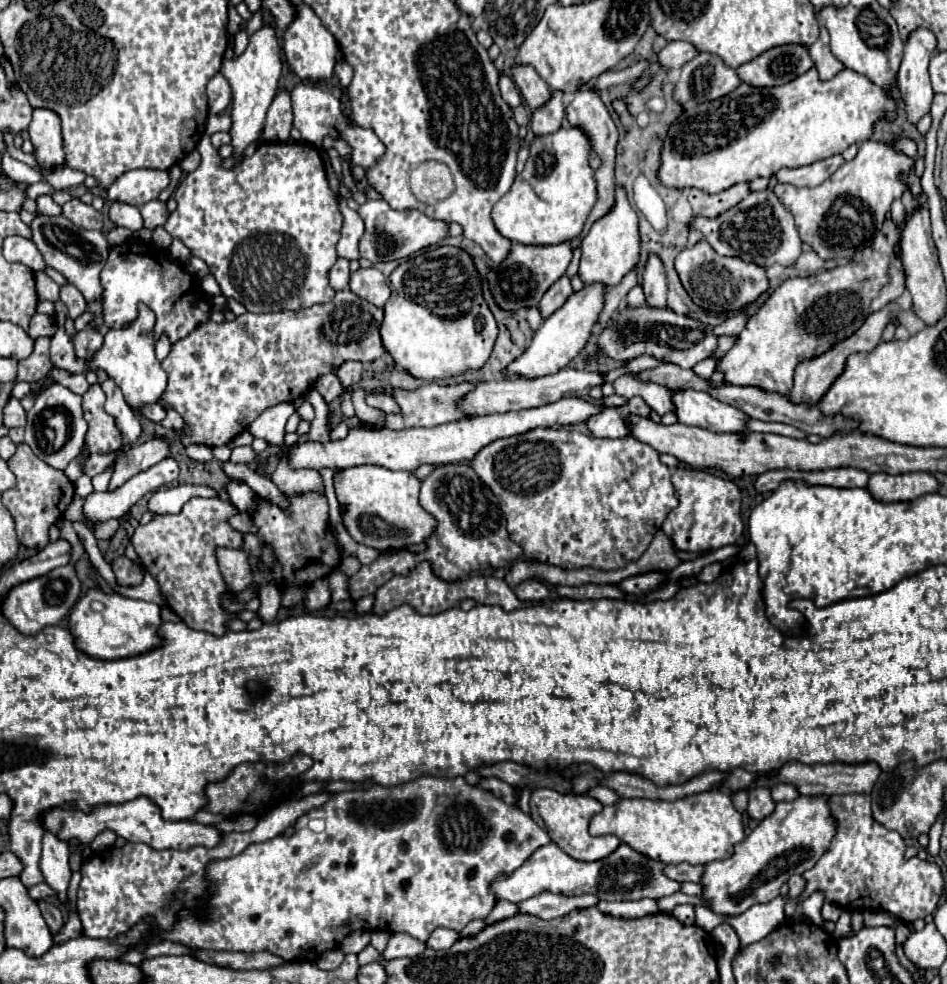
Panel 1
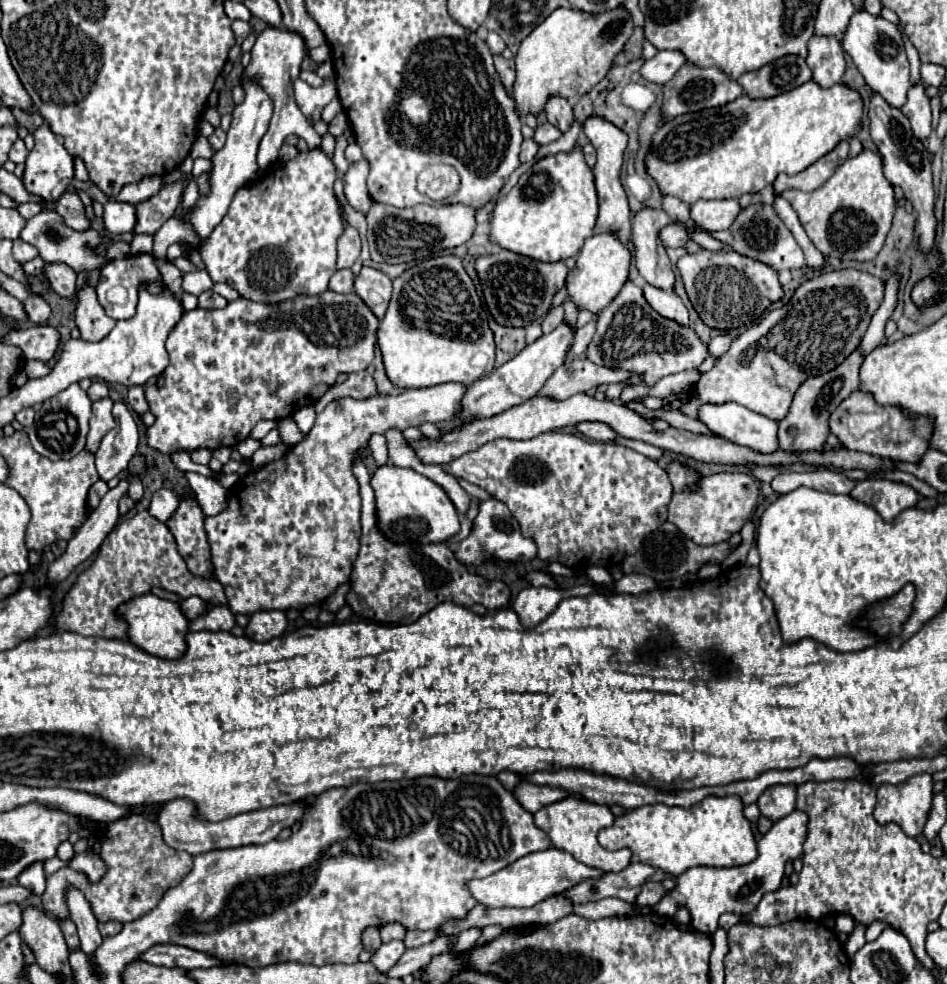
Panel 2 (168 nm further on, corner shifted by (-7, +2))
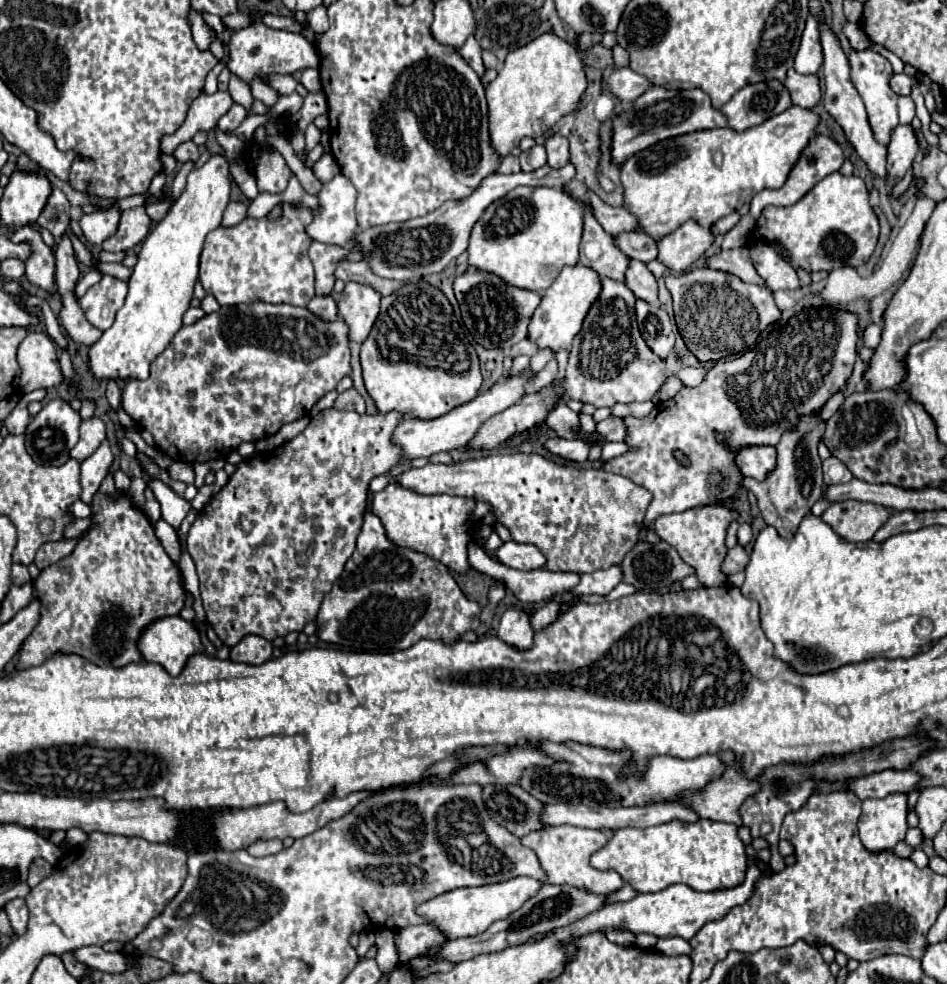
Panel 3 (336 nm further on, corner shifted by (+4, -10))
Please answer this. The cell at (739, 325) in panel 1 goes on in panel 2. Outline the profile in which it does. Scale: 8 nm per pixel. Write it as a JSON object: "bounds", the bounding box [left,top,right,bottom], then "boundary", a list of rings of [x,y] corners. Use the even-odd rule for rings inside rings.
{"bounds":[709,331,733,357],"boundary":[[[721,331],[717,337],[713,337],[709,341],[709,355],[715,355],[715,357],[721,357],[733,343],[733,333],[727,333],[727,331]]]}

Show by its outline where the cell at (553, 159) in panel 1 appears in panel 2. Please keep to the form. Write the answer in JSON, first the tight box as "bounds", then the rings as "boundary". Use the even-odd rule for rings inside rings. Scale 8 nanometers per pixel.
{"bounds":[489,143,597,261],"boundary":[[[575,143],[575,147],[567,153],[547,155],[539,159],[529,171],[525,171],[519,177],[519,183],[503,199],[499,199],[491,215],[489,239],[525,257],[535,257],[539,261],[559,261],[575,255],[583,247],[585,239],[593,235],[595,219],[597,219],[597,189],[593,169],[585,163],[581,145]]]}

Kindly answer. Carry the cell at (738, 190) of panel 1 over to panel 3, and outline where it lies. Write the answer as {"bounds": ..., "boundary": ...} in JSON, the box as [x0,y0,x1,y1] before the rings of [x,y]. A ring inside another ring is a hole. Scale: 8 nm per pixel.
{"bounds":[656,221,714,273],"boundary":[[[686,221],[680,229],[658,241],[656,261],[674,273],[684,273],[704,255],[712,243],[714,235],[708,227],[700,227],[696,221]]]}

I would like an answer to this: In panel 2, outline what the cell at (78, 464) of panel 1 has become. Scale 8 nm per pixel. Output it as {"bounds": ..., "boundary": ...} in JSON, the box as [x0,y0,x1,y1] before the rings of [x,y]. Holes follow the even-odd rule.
{"bounds":[85,397,115,453],"boundary":[[[109,397],[93,401],[93,417],[91,417],[91,429],[87,435],[85,451],[97,453],[101,439],[115,427],[115,419],[111,415],[111,405],[113,405],[113,401]]]}

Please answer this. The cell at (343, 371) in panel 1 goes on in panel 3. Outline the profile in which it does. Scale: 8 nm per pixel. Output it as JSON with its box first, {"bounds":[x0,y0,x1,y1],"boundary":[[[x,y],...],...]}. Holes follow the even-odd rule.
{"bounds":[334,387,364,413],"boundary":[[[352,387],[348,391],[342,391],[334,403],[336,409],[340,411],[356,411],[356,413],[364,413],[364,399],[360,397],[360,393]]]}

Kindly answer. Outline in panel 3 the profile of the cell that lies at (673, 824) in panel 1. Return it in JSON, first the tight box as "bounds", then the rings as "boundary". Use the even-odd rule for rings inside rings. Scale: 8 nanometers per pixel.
{"bounds":[590,819,746,893],"boundary":[[[710,819],[696,823],[670,821],[644,829],[618,829],[610,841],[592,855],[590,865],[600,871],[620,873],[636,893],[662,891],[672,883],[684,883],[694,891],[718,891],[738,887],[744,881],[746,853],[738,837],[738,827],[732,823]]]}

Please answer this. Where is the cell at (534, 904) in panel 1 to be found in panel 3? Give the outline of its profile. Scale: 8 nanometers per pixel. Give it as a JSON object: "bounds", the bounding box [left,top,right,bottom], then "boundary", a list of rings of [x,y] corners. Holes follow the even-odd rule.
{"bounds":[394,925,446,967],"boundary":[[[408,925],[394,931],[398,965],[402,967],[410,959],[422,955],[424,949],[428,949],[428,945],[436,945],[436,941],[446,941],[446,937],[442,933],[436,933],[436,929],[428,929],[428,925]]]}

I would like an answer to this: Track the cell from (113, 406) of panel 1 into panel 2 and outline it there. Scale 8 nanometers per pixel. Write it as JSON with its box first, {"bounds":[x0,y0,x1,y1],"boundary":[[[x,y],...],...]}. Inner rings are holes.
{"bounds":[95,401,139,481],"boundary":[[[123,401],[113,403],[113,417],[117,421],[115,429],[111,429],[103,437],[101,447],[95,453],[97,473],[103,481],[111,481],[121,471],[125,471],[129,459],[135,455],[139,445],[137,423]]]}

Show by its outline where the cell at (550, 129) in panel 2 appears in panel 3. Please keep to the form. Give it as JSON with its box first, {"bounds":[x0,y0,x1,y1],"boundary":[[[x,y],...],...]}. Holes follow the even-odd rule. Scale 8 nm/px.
{"bounds":[520,145,546,171],"boundary":[[[534,145],[532,149],[520,153],[520,165],[522,165],[522,171],[536,171],[542,165],[546,165],[544,145]]]}

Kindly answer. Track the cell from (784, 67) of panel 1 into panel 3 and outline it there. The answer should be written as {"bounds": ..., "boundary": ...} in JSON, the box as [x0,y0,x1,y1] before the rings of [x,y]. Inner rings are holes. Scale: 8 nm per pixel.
{"bounds":[720,81,790,131],"boundary":[[[766,81],[746,85],[720,111],[726,115],[730,129],[746,131],[774,115],[780,115],[790,105],[788,89],[784,89],[780,81]]]}

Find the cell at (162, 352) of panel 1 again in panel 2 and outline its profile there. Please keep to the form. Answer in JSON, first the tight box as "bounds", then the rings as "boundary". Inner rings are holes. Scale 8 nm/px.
{"bounds":[183,269,213,291],"boundary":[[[205,269],[185,273],[183,277],[183,291],[207,291],[213,287],[213,281]]]}

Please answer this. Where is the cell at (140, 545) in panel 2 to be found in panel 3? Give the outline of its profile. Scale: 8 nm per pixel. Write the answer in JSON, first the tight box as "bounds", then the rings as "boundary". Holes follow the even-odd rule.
{"bounds":[16,491,184,671],"boundary":[[[122,491],[116,497],[96,493],[90,509],[92,523],[74,551],[42,569],[34,583],[42,605],[40,619],[22,643],[16,671],[42,665],[54,653],[74,653],[100,667],[140,663],[138,639],[142,631],[162,617],[180,615],[184,607],[178,567],[154,535],[146,513]]]}

